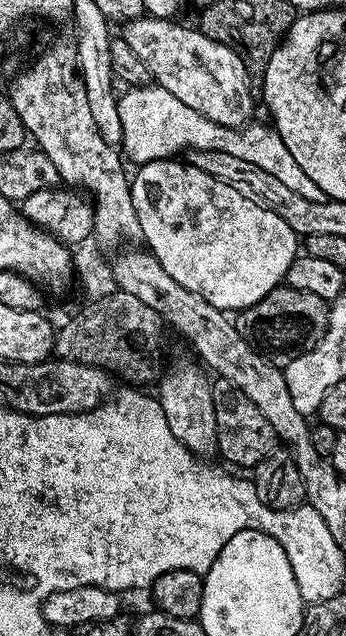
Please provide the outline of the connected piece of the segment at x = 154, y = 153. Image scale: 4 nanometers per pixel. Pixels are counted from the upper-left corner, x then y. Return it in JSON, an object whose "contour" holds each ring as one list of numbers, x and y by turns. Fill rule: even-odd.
{"contour":[[155,83,138,85,124,92,119,94,118,100,124,136,122,145,128,148,129,162,136,161,135,164,141,166,151,161,163,161,179,154,176,153,179,149,226,151,226,155,235,155,238,159,246,159,246,163,254,163,254,167,262,167,262,171,270,171,274,179,286,183,286,187,298,191,298,195,303,195,305,199,325,200,322,187,318,187,318,183,314,183,314,179,310,179,310,175,294,163,294,155,286,151,286,143,282,143,271,124,249,123,239,129,222,127,206,119,206,115,194,111,194,107,186,107,182,99,174,99,170,91]]}

